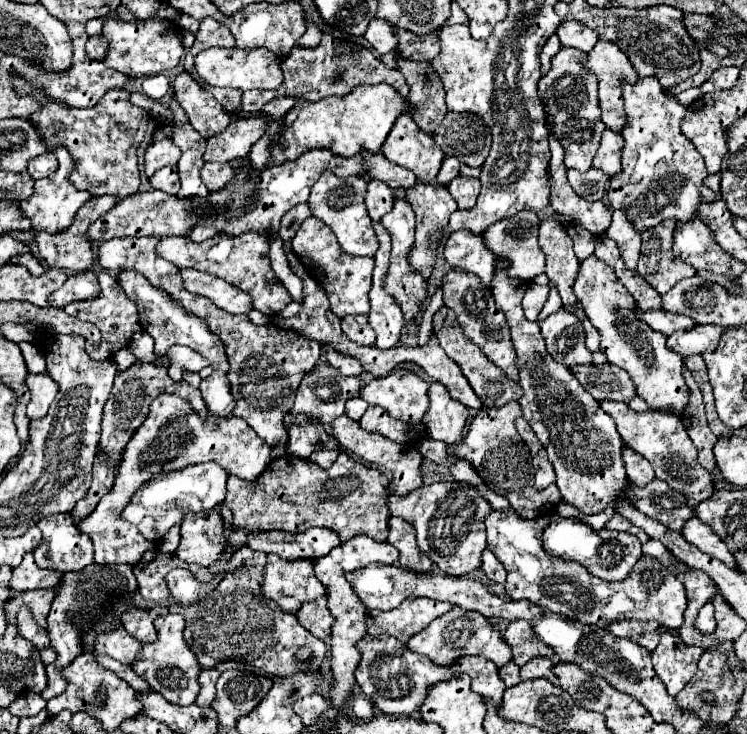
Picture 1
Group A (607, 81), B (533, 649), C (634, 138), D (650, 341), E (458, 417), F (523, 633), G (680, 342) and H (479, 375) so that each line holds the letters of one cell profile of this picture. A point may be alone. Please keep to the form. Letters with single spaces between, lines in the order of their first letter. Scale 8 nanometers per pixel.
A
B F
C
D
E
G
H

